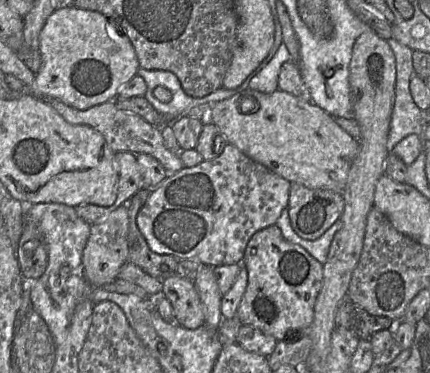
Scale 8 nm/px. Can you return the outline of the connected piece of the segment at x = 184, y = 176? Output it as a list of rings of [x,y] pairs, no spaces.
[[[227,143],[216,158],[169,173],[157,187],[150,189],[150,195],[137,215],[138,228],[150,249],[158,254],[171,255],[177,260],[196,260],[210,267],[242,264],[250,238],[257,231],[275,225],[288,206],[290,186],[288,180]]]

